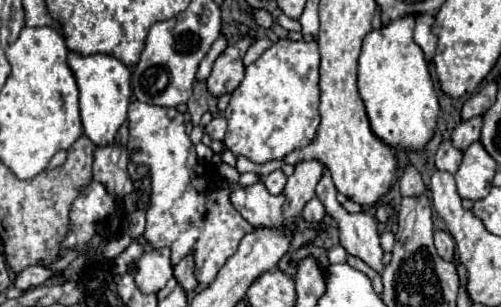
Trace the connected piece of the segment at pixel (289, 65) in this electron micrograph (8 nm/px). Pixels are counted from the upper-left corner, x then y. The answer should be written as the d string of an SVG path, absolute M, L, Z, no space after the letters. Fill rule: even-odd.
M279 39L271 49L267 49L255 63L251 63L245 71L245 79L241 85L231 93L229 107L225 111L227 119L227 133L223 139L223 145L235 155L235 157L247 157L253 163L269 163L269 161L281 161L285 155L289 155L295 149L301 149L309 145L319 127L319 51L315 41L289 41Z

